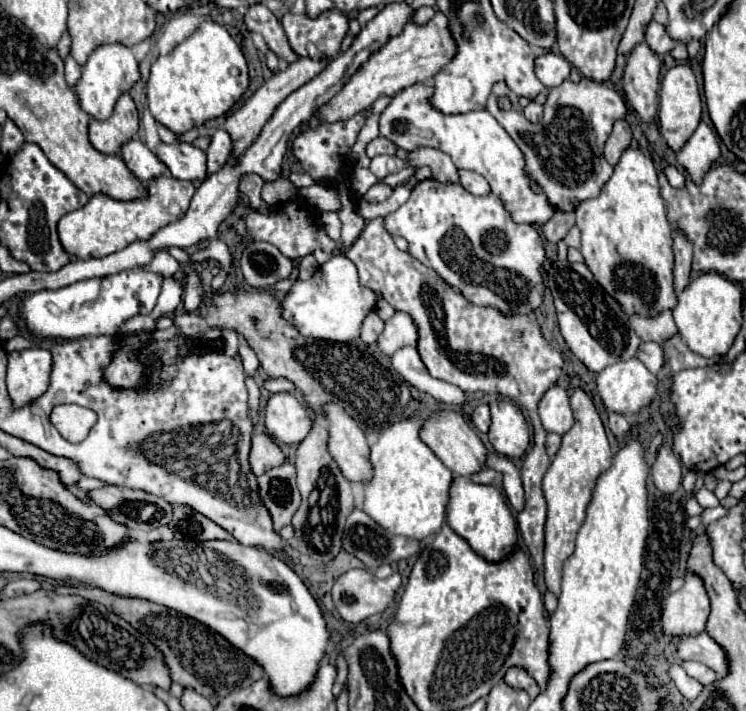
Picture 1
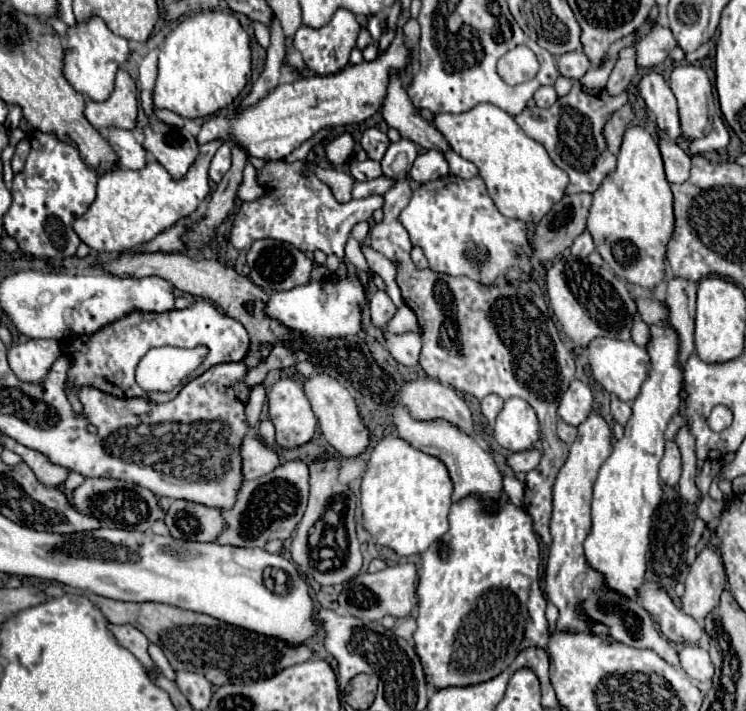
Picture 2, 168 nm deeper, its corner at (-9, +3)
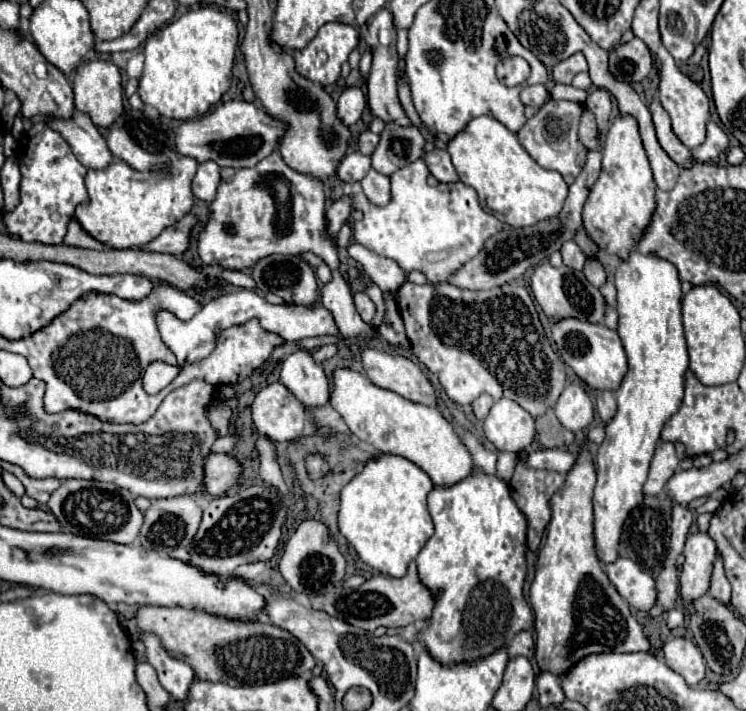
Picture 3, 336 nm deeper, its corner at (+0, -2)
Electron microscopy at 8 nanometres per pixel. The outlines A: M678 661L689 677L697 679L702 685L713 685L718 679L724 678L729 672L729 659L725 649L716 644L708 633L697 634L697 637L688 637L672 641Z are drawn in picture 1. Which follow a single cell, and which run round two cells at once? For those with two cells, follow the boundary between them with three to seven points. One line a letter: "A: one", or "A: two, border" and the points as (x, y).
A: two, border (679, 661), (681, 659), (698, 660), (714, 671), (718, 678)

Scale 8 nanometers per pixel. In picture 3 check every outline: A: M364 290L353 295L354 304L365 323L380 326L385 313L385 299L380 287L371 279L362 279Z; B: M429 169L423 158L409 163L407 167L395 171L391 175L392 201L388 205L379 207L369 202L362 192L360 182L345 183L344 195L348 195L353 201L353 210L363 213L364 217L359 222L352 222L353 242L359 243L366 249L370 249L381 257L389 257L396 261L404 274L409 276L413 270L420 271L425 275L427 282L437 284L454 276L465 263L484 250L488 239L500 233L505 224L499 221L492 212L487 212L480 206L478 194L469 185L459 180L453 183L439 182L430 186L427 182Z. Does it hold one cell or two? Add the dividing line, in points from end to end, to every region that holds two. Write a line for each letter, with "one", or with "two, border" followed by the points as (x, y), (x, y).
A: two, border (364, 290), (376, 308), (376, 314), (371, 324)
B: one

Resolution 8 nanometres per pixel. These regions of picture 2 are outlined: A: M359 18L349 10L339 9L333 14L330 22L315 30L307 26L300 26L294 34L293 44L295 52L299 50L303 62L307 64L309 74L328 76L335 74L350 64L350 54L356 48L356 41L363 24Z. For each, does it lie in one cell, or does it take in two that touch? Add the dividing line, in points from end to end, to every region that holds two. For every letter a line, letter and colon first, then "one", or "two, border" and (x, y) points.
A: one

